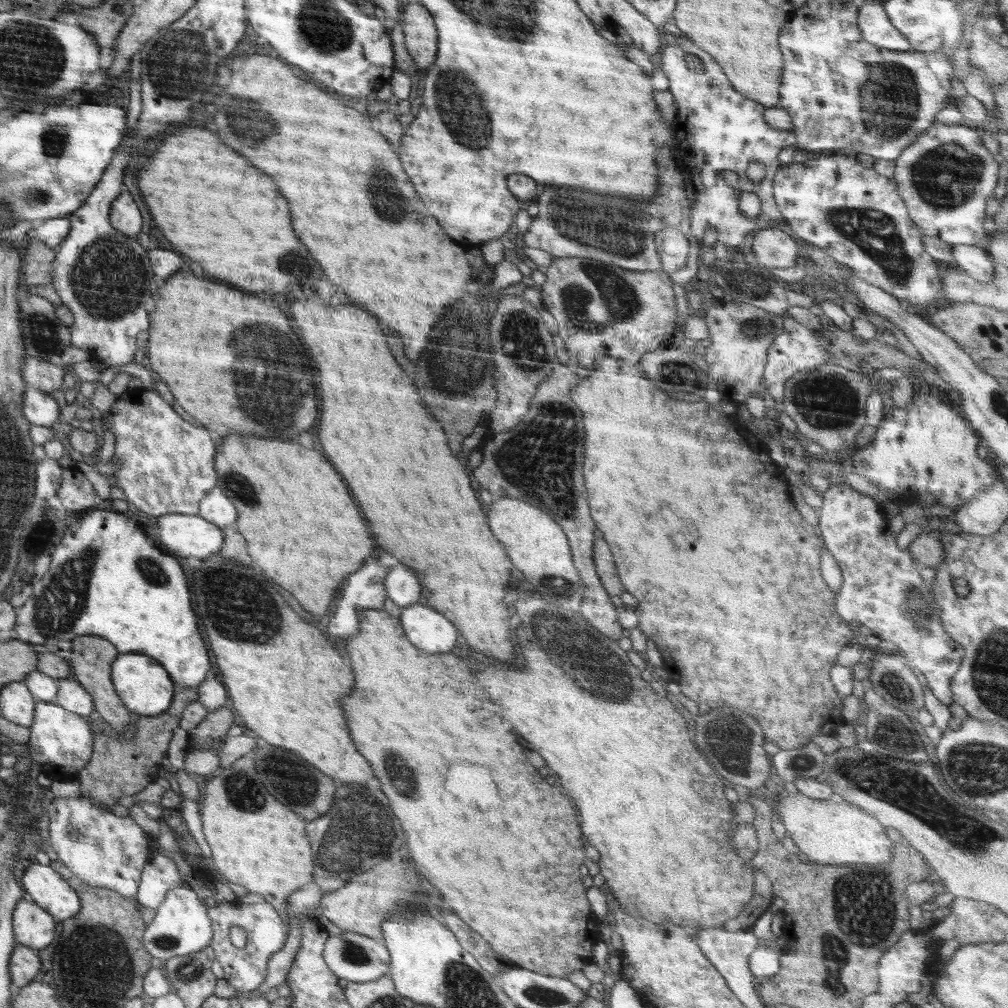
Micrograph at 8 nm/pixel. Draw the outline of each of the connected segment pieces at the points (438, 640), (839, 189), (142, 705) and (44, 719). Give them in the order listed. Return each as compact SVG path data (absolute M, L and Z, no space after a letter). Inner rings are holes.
M410 606L399 618L408 640L424 652L448 652L458 640L458 630L450 620L428 606Z
M834 152L802 163L781 165L773 178L773 197L785 222L801 241L826 250L826 254L850 268L856 277L884 289L904 305L924 307L928 312L938 308L942 296L939 275L942 265L924 250L922 230L909 217L894 179L862 166L855 154L842 156Z
M121 653L111 667L115 691L127 708L139 715L154 716L164 712L172 702L175 686L169 672L155 659L142 653Z
M39 701L35 707L35 720L29 729L30 740L28 740L27 744L29 745L32 760L40 766L40 772L62 781L76 777L87 766L90 754L92 754L92 732L90 732L88 724L86 724L86 718L80 718L80 715L62 708L55 702Z

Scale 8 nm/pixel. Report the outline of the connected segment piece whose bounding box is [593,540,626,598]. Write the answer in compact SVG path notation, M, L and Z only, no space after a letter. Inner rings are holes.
M596 540L594 542L593 561L595 564L597 575L606 593L611 597L620 597L626 590L622 588L618 574L616 574L616 566L614 566L614 558L608 550L608 544L604 540Z

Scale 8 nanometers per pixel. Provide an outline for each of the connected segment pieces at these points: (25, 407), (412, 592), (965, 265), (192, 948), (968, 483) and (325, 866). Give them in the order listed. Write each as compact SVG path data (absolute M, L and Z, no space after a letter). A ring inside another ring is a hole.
M28 385L23 394L22 414L32 424L50 427L58 423L60 409L49 393Z
M402 564L394 566L388 572L384 586L387 598L400 607L414 604L420 598L420 584L416 580L416 574Z
M955 244L951 247L954 263L959 269L968 273L978 282L988 282L994 278L996 266L986 248L965 244Z
M187 882L168 890L164 900L154 910L155 917L143 935L143 945L146 946L148 954L162 960L164 964L176 956L204 951L211 944L213 936L207 909Z
M916 382L912 402L900 408L888 403L884 408L883 419L877 426L876 436L868 445L859 448L852 456L853 472L868 478L879 489L886 489L894 495L894 502L905 500L910 495L928 492L943 506L952 510L967 504L976 495L992 487L998 478L994 468L984 459L981 460L976 453L976 448L981 443L969 420L954 412L948 402L941 399L941 392L926 382Z
M374 778L364 784L342 784L336 788L332 808L306 824L313 858L313 883L323 894L342 888L351 877L366 872L374 865L388 859L396 848L396 838L406 838L400 822L394 816L392 834L392 810L386 796L380 792L380 782ZM342 840L344 844L338 844Z

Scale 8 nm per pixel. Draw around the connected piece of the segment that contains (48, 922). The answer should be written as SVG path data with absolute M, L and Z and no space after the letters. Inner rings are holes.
M21 901L15 907L16 942L28 948L44 948L54 940L56 922L40 905Z

